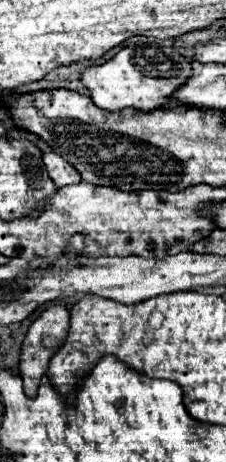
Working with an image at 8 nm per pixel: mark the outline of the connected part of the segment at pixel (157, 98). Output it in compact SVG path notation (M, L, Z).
M158 42L152 44L128 44L114 58L100 66L88 66L80 80L90 90L90 98L98 108L116 112L120 108L136 108L136 110L152 110L162 108L172 90L176 90L186 78L192 74L192 64L184 56L180 56L174 48L164 48Z

